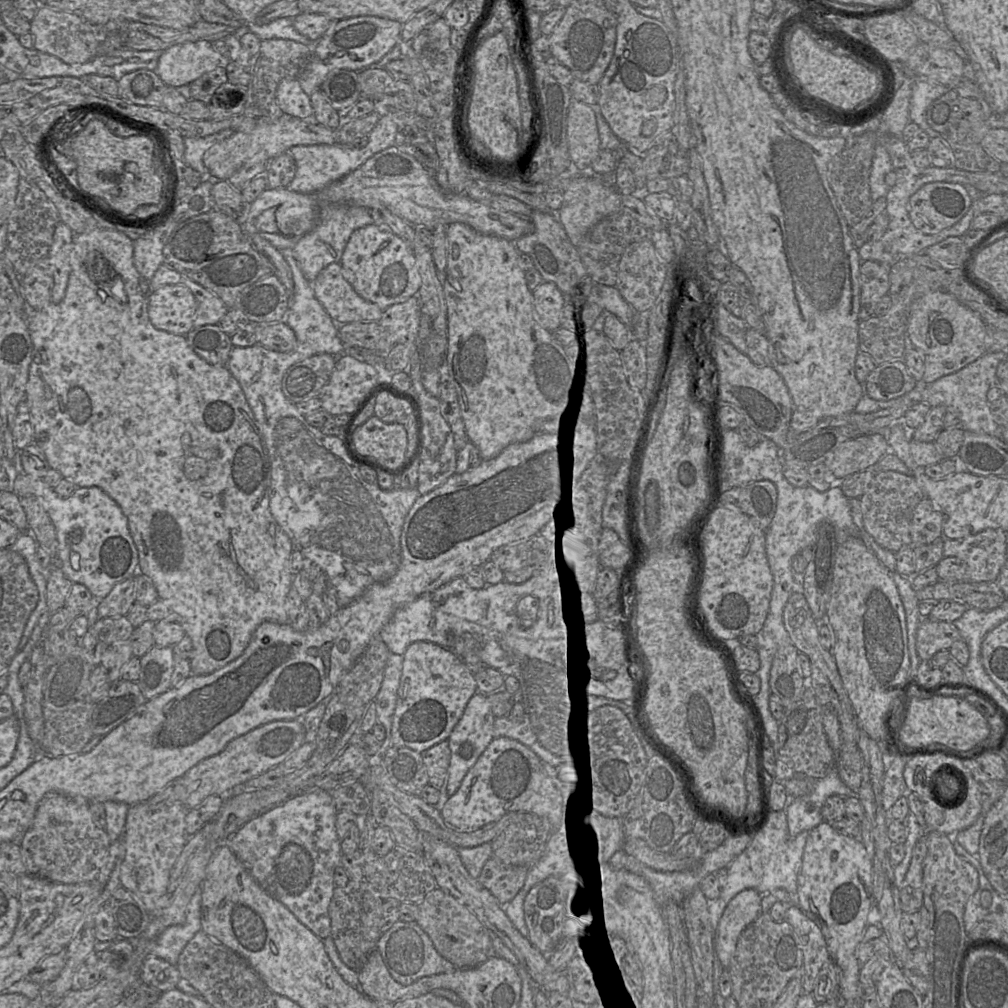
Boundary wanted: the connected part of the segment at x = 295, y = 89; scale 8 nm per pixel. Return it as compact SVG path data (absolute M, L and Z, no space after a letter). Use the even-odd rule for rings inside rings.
M283 79L276 89L276 100L283 113L301 119L312 119L314 110L298 79Z

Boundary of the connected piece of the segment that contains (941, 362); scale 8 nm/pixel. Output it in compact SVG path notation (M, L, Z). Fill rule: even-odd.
M932 292L913 302L906 335L922 356L924 374L921 381L926 384L959 371L986 353L986 324L977 313L945 292Z

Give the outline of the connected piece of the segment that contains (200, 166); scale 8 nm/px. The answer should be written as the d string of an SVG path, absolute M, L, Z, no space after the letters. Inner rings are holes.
M226 129L206 137L184 138L184 161L203 175L203 180L216 178L210 174L210 171L203 163L203 156L209 148L231 137L233 134L233 130Z

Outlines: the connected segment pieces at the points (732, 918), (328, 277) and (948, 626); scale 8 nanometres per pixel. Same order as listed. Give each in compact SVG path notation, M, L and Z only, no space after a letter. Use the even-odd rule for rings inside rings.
M745 889L725 907L714 933L714 949L724 968L731 964L741 933L762 913L761 898L757 890Z
M339 263L326 266L312 283L317 300L338 325L378 322L383 311L363 299L343 277Z
M923 618L916 634L916 651L920 660L929 661L937 652L949 650L960 639L959 631L952 622Z

